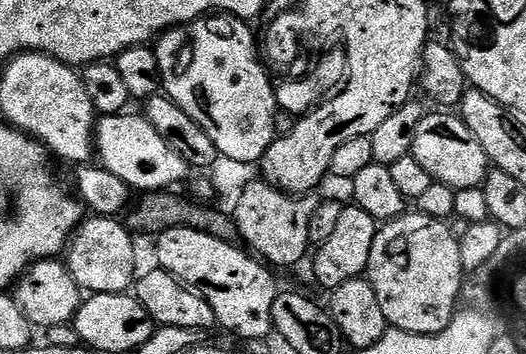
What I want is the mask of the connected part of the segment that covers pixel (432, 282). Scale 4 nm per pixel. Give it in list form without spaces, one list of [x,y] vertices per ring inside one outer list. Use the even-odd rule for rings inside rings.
[[[406,212],[377,229],[366,277],[378,295],[378,304],[382,304],[391,329],[411,334],[440,334],[456,317],[462,298],[466,271],[460,255],[460,239],[447,221]]]

